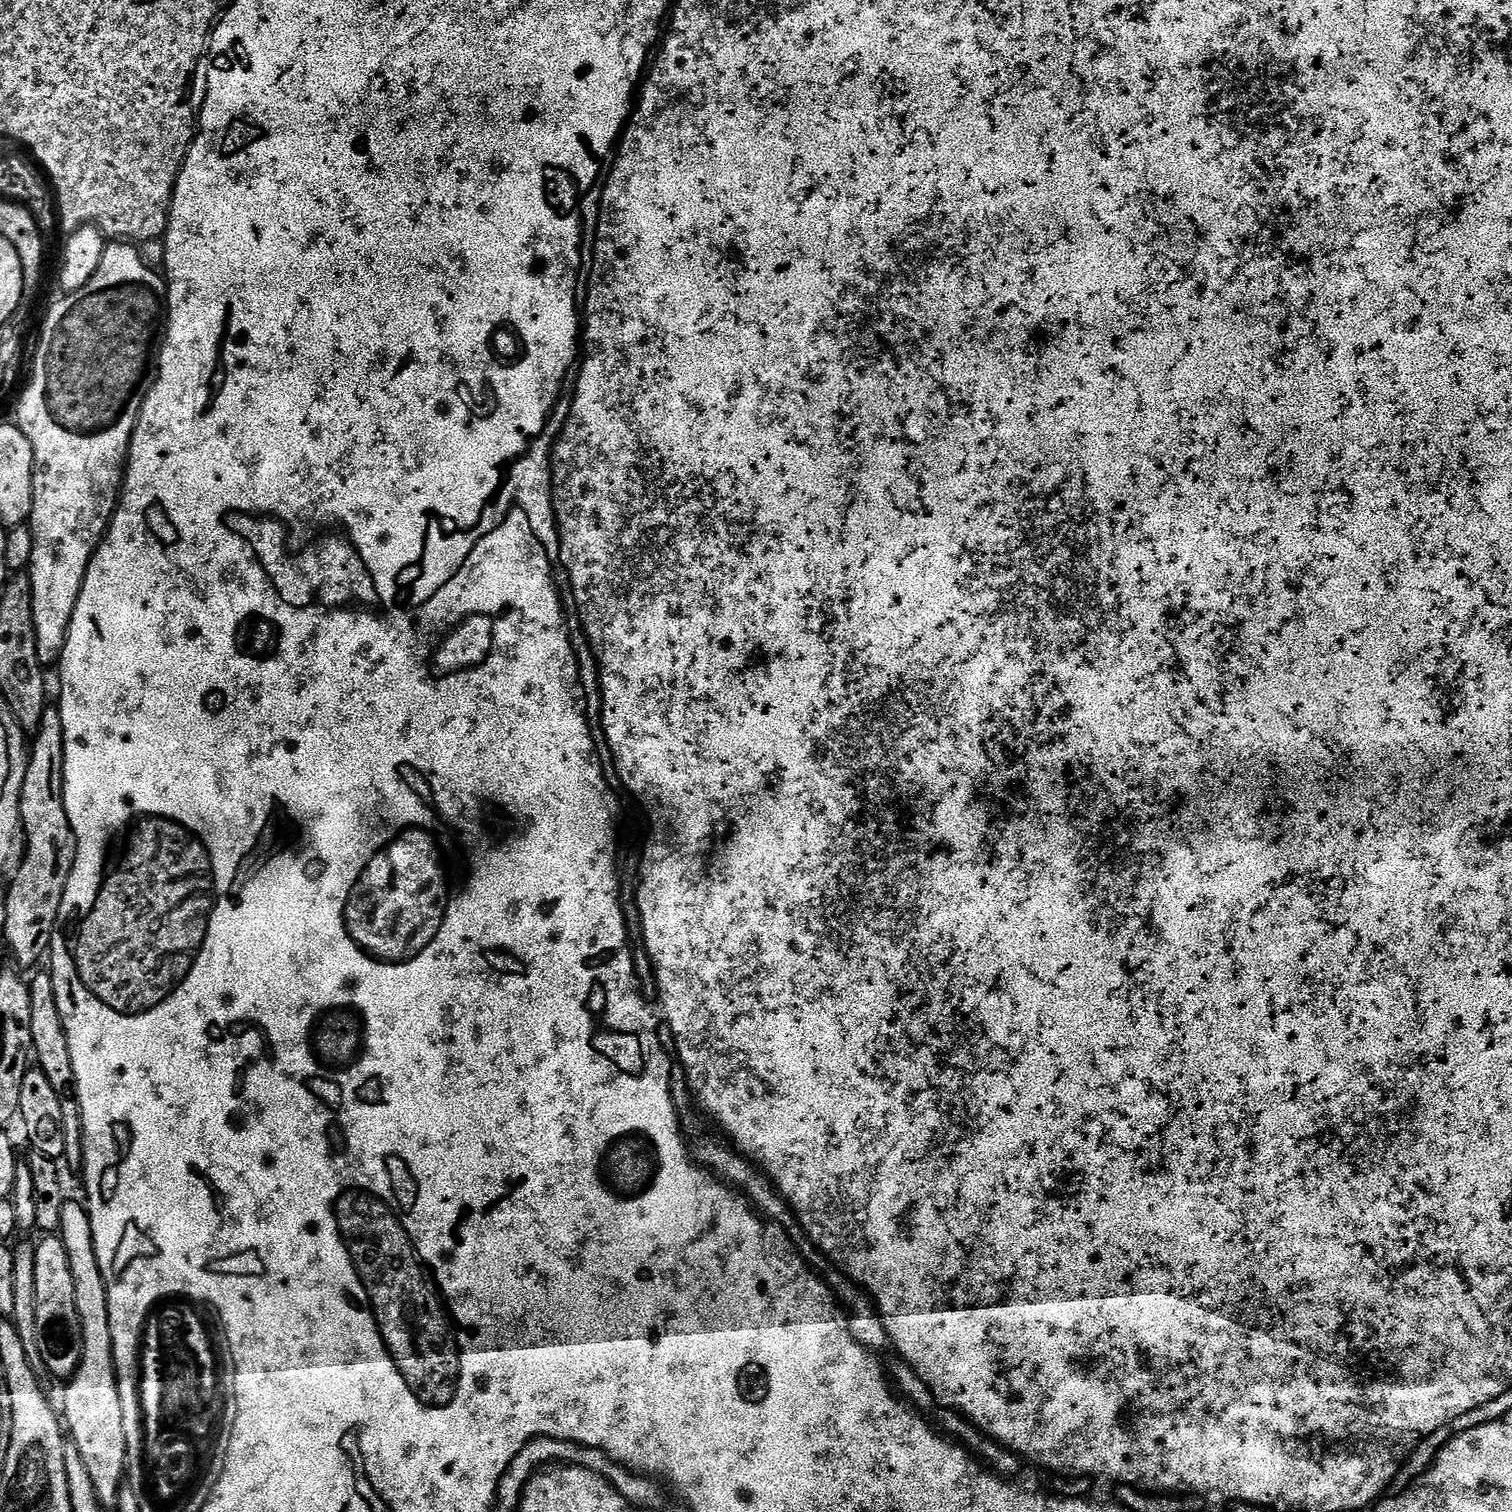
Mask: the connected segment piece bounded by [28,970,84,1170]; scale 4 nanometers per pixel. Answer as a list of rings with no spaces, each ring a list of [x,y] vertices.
[[[37,971],[36,977],[28,980],[30,990],[30,1038],[34,1060],[44,1069],[46,1078],[50,1078],[50,1086],[54,1086],[54,1094],[62,1102],[62,1138],[66,1140],[63,1159],[76,1170],[84,1167],[84,1127],[80,1117],[80,1102],[76,1099],[76,1086],[72,1079],[72,1059],[70,1058],[70,1042],[66,1038],[66,1030],[62,1026],[62,1014],[58,1014],[58,1002],[54,1002],[54,982],[51,971]]]

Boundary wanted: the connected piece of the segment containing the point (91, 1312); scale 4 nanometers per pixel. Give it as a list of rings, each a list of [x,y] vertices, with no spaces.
[[[64,1203],[58,1235],[66,1246],[66,1258],[70,1258],[70,1274],[74,1278],[74,1302],[78,1306],[82,1334],[82,1358],[76,1367],[76,1373],[67,1381],[62,1420],[70,1443],[78,1446],[82,1462],[86,1462],[86,1470],[94,1482],[94,1490],[98,1490],[102,1506],[105,1510],[112,1510],[120,1498],[120,1485],[126,1480],[124,1467],[128,1464],[129,1433],[122,1426],[122,1402],[116,1389],[116,1369],[112,1367],[108,1291],[102,1278],[102,1270],[98,1266],[88,1209],[83,1203]]]

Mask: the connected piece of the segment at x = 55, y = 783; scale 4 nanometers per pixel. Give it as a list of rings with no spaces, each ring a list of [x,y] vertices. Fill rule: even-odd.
[[[49,706],[42,714],[40,729],[30,740],[26,778],[22,782],[20,795],[20,823],[22,836],[28,839],[28,853],[12,880],[6,893],[6,934],[3,943],[8,943],[15,963],[21,969],[35,969],[40,959],[45,959],[52,942],[52,932],[56,929],[58,910],[62,906],[62,894],[66,890],[66,882],[72,873],[76,857],[76,835],[70,826],[70,818],[66,814],[64,801],[64,731],[62,730],[62,714],[59,707]]]

